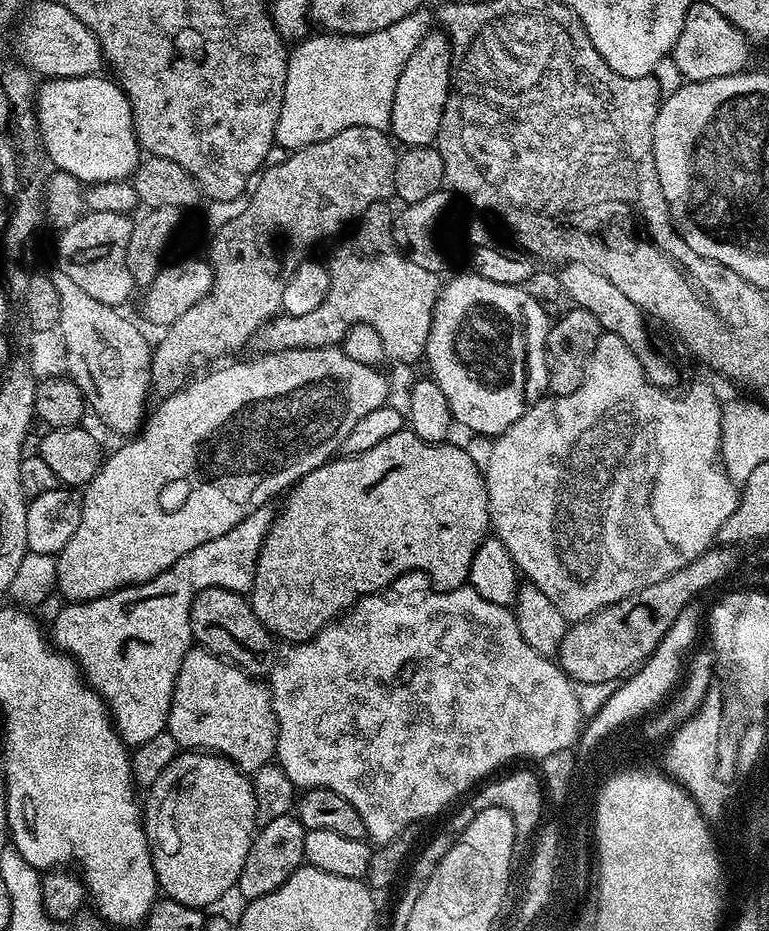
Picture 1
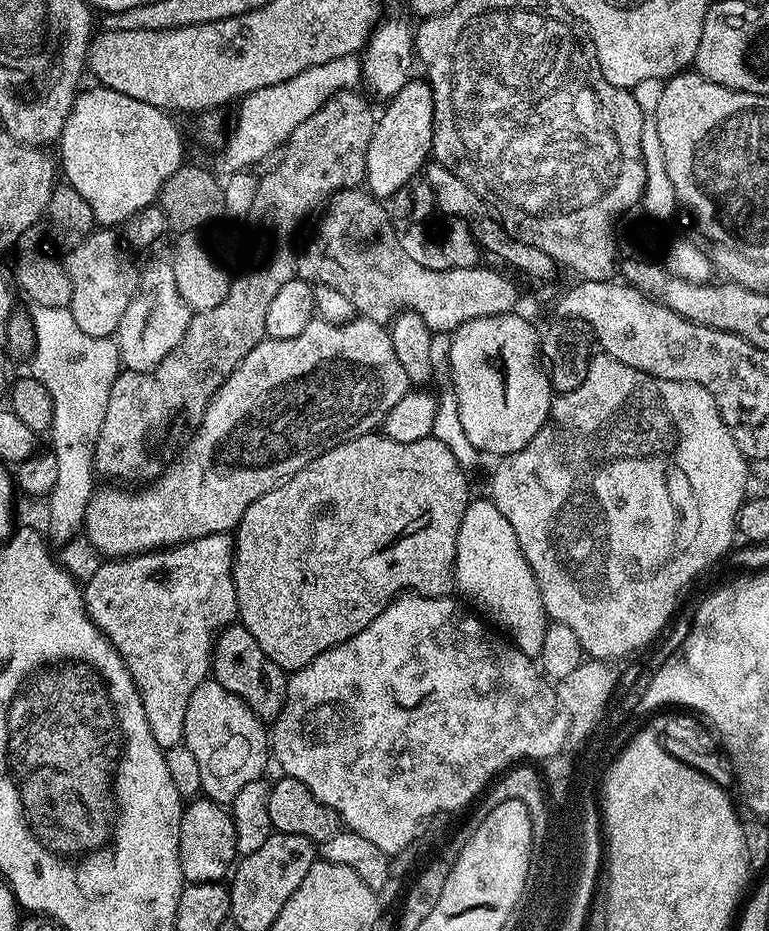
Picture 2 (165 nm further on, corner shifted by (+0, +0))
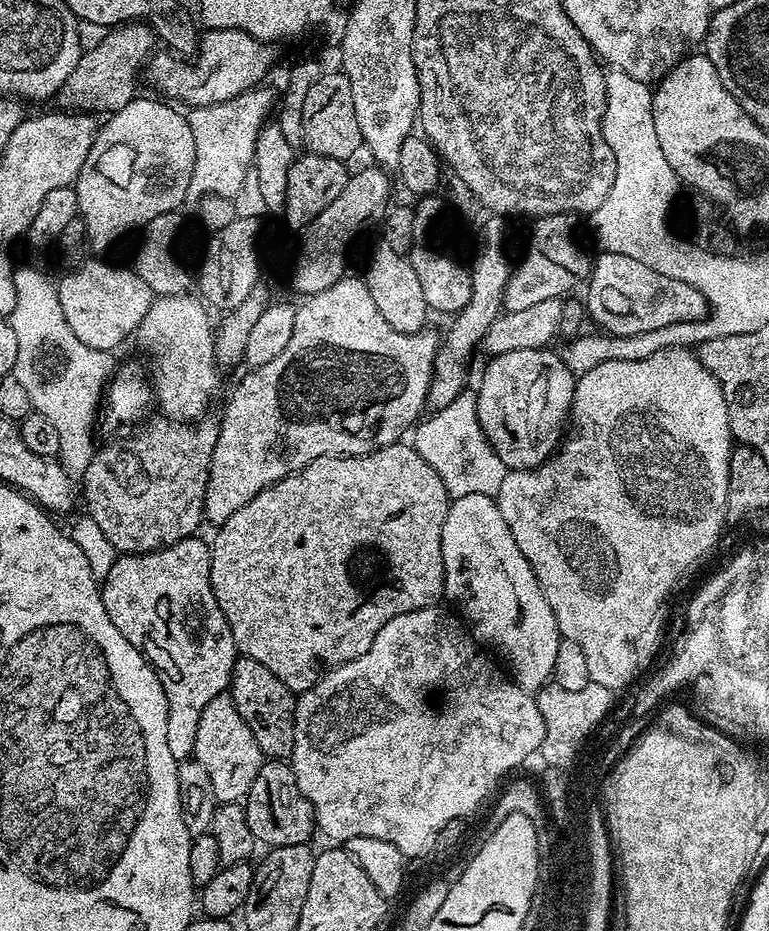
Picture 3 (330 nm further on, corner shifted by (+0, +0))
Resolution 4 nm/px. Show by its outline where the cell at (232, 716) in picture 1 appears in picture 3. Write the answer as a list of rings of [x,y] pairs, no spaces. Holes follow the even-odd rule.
[[[231,695],[214,698],[206,705],[206,710],[202,710],[202,718],[198,718],[194,759],[206,766],[206,774],[210,774],[210,786],[214,786],[214,794],[220,804],[235,804],[247,797],[266,757],[258,742],[254,742],[250,726],[242,722],[242,714],[238,714]]]

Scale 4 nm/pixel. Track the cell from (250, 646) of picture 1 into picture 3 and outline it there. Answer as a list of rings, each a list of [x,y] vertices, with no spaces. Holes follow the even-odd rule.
[[[237,655],[232,671],[230,695],[242,722],[250,726],[254,742],[264,751],[265,757],[284,760],[291,757],[294,750],[294,714],[296,713],[296,696],[262,662],[249,656]]]

